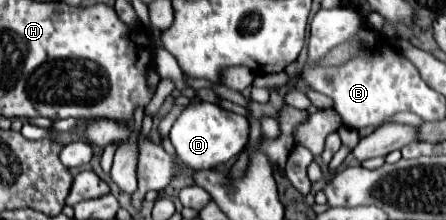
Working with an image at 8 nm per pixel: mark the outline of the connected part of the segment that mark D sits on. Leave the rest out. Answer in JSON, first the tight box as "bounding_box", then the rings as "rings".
{"bounding_box":[169,102,249,170],"rings":[[[211,102],[189,104],[179,114],[179,118],[175,120],[175,124],[169,132],[171,144],[173,144],[179,160],[185,162],[193,170],[215,168],[217,164],[231,160],[235,154],[239,154],[245,148],[247,136],[249,136],[249,122],[245,120],[245,116],[227,112]]]}

